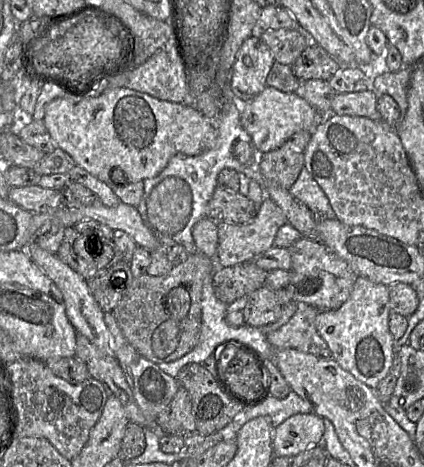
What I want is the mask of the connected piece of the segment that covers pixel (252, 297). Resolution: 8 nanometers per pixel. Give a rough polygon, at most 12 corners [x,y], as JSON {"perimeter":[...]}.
{"perimeter":[[266,285],[247,298],[245,324],[280,318],[283,305]]}

